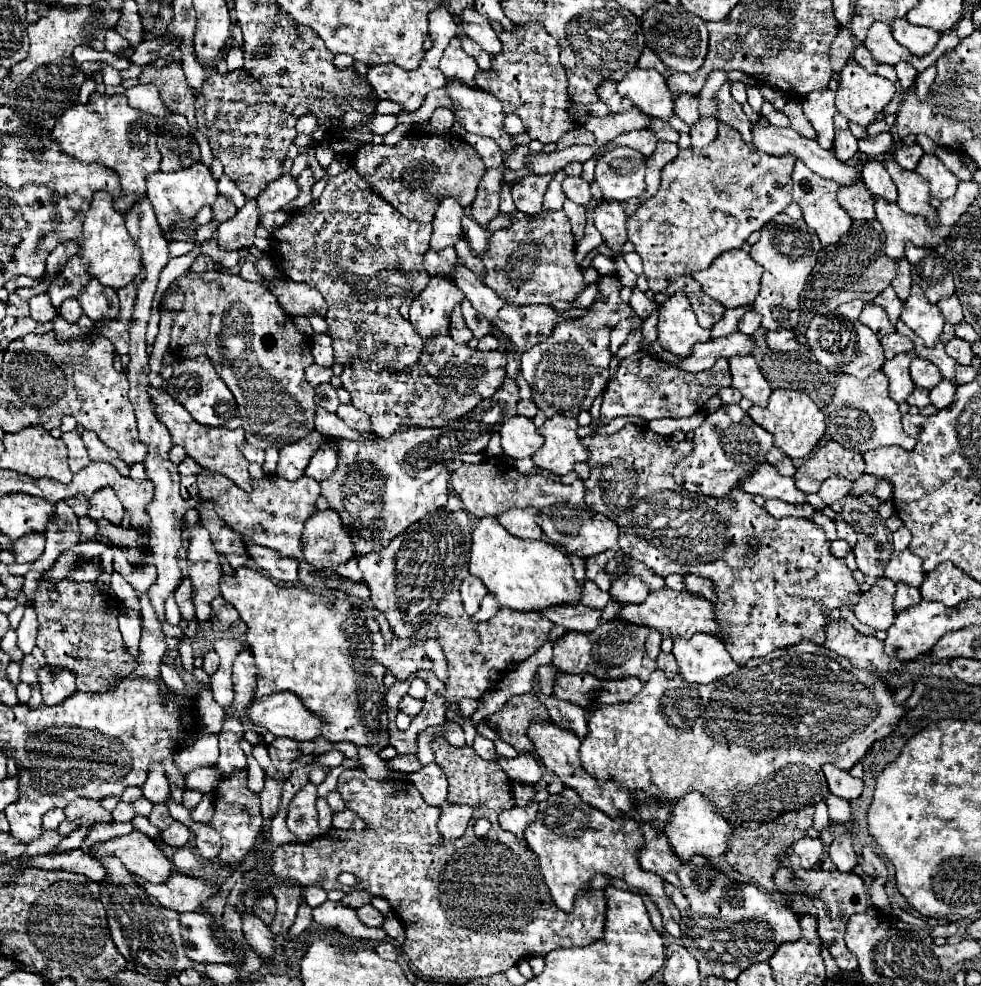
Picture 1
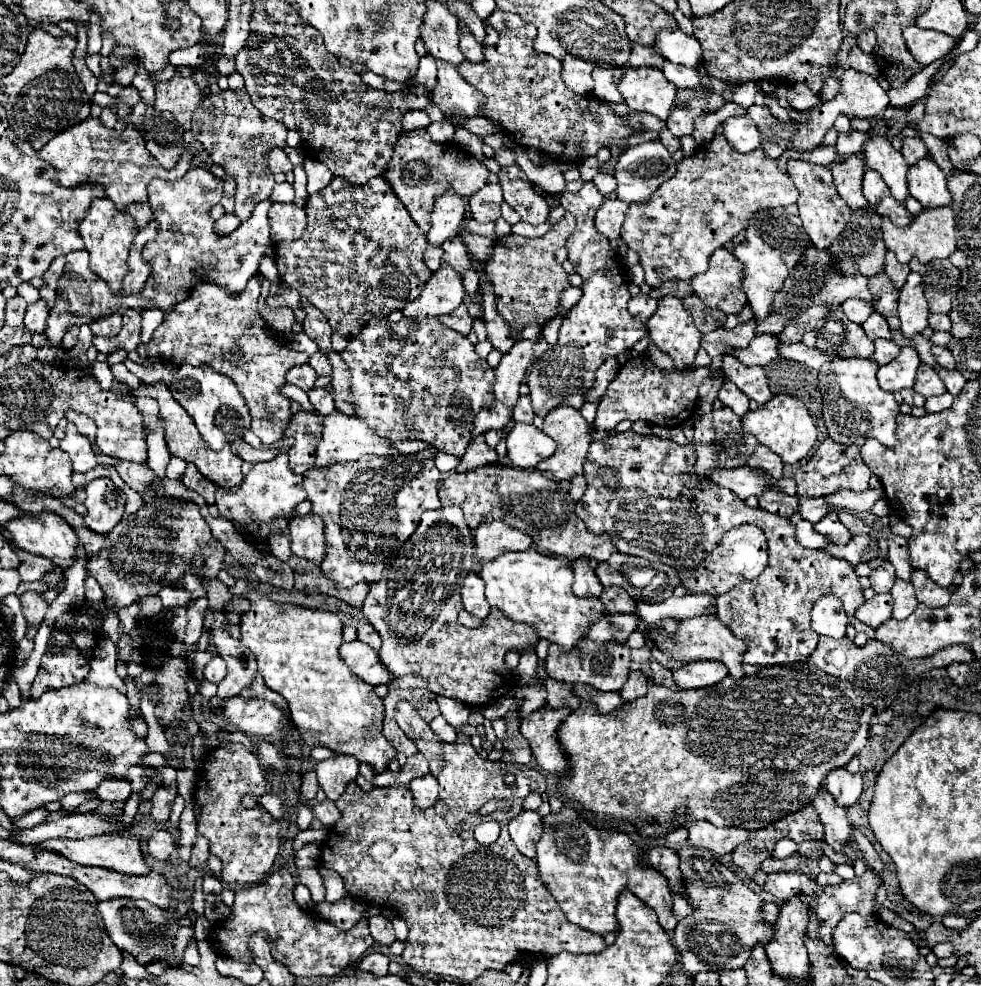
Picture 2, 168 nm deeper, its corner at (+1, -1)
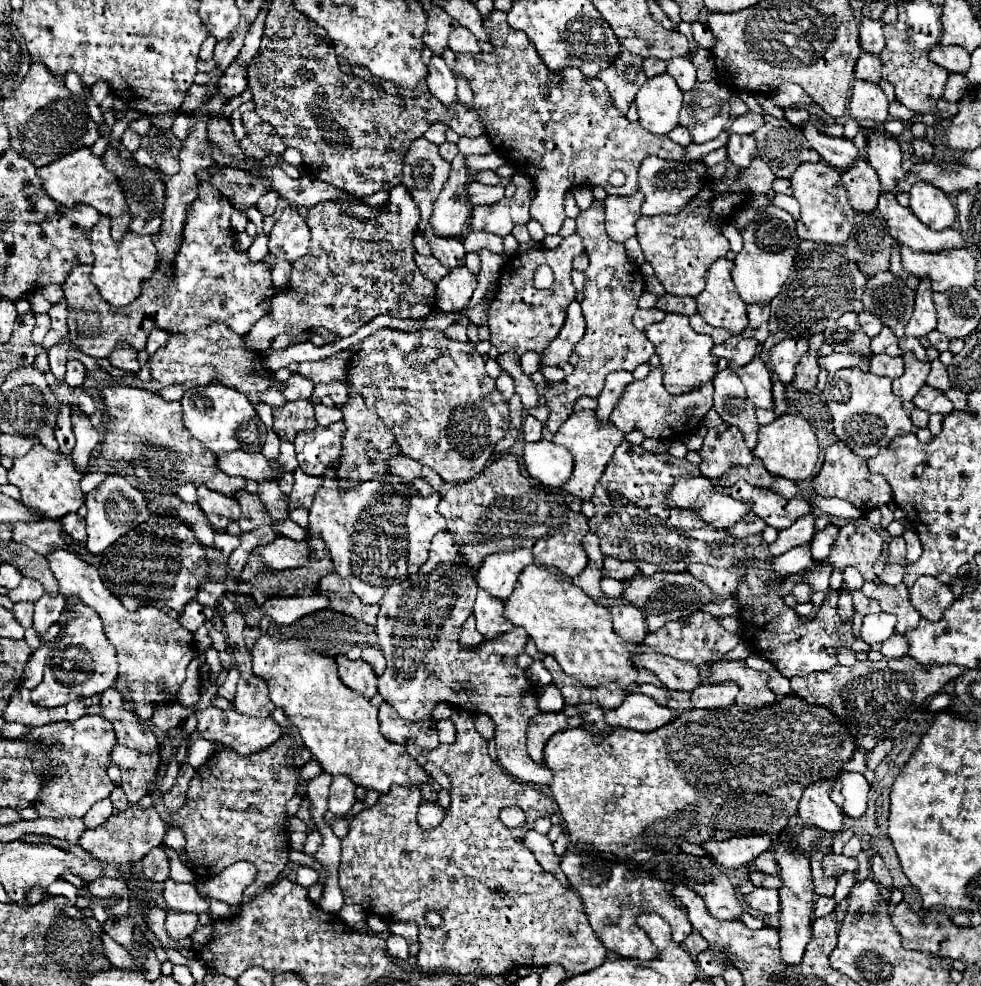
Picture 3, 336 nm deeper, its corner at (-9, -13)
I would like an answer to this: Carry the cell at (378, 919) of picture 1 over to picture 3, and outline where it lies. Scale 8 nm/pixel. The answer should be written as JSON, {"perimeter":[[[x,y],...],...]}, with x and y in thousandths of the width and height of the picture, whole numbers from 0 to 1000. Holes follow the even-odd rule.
{"perimeter":[[[399,947],[394,951],[394,966],[401,970],[401,972],[407,972],[407,974],[415,974],[417,972],[417,957],[411,949],[403,949]]]}

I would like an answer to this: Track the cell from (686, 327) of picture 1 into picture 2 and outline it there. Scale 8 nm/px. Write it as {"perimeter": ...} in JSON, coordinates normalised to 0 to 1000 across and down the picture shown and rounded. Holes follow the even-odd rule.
{"perimeter":[[[690,300],[672,302],[672,312],[660,325],[660,335],[664,347],[680,357],[692,375],[706,369],[715,351],[715,337]]]}

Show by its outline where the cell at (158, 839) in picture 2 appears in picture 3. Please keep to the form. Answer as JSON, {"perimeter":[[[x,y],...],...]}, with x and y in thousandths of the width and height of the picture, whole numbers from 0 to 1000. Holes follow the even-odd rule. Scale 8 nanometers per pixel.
{"perimeter":[[[158,860],[156,864],[150,864],[144,872],[146,876],[146,886],[154,895],[168,895],[172,890],[172,872],[166,860]]]}

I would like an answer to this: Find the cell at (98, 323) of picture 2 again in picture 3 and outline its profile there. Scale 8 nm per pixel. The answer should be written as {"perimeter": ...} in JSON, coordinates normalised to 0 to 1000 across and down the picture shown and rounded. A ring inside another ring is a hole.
{"perimeter":[[[119,351],[119,353],[111,359],[111,367],[113,367],[117,373],[123,373],[123,375],[129,375],[129,377],[136,377],[136,379],[140,379],[140,377],[144,375],[142,365],[140,365],[140,355],[129,353],[129,351]]]}

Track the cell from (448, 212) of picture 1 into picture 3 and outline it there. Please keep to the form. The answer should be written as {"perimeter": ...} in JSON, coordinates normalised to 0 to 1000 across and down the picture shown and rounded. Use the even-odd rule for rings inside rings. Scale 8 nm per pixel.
{"perimeter":[[[466,156],[460,164],[460,178],[445,199],[439,215],[439,229],[448,239],[468,239],[480,219],[480,207],[476,203],[476,189],[480,178],[474,170],[474,158]]]}

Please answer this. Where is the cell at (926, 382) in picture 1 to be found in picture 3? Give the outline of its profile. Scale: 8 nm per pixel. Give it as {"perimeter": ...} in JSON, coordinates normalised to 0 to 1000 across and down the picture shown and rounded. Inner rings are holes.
{"perimeter":[[[941,391],[937,396],[937,400],[931,404],[931,410],[947,420],[961,420],[965,422],[967,418],[971,418],[971,410],[963,404],[963,400],[953,398],[953,394],[949,391]]]}

